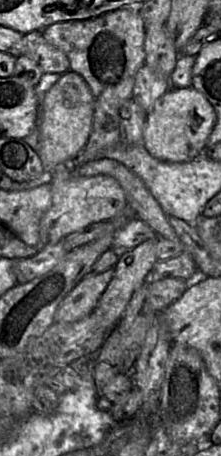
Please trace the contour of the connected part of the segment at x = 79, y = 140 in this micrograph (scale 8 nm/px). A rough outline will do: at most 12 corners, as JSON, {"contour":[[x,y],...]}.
{"contour":[[63,73],[39,107],[35,152],[48,172],[70,163],[91,133],[86,81]]}

